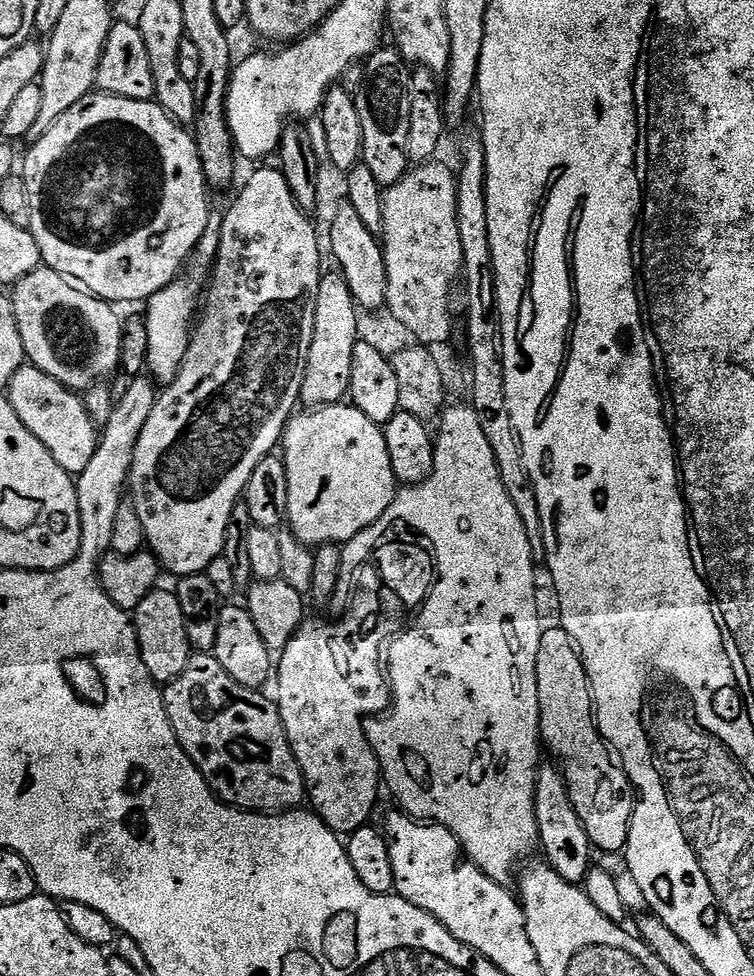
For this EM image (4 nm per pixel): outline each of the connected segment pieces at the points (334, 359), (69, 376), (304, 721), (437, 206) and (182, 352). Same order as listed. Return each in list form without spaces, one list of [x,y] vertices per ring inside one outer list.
[[[339,270],[331,271],[321,275],[316,295],[314,334],[300,391],[300,404],[304,406],[339,404],[349,395],[350,370],[354,366],[354,346],[359,334],[358,305],[350,294],[350,286],[346,286],[346,278]]]
[[[43,266],[16,281],[11,298],[18,318],[18,330],[22,330],[22,346],[26,346],[26,360],[31,367],[50,374],[50,378],[80,394],[85,388],[99,385],[103,376],[110,375],[119,366],[120,320],[116,317],[117,309],[108,301],[100,300],[67,276]]]
[[[367,608],[365,612],[354,610],[350,614],[341,615],[339,618],[341,620],[305,619],[299,630],[292,635],[288,645],[284,647],[284,651],[279,653],[278,656],[278,667],[274,672],[274,685],[276,684],[274,699],[280,708],[280,717],[282,718],[282,726],[286,730],[286,738],[294,750],[294,758],[298,758],[298,766],[304,775],[304,787],[307,799],[310,801],[311,811],[320,816],[322,822],[326,822],[326,826],[330,826],[333,832],[337,834],[351,834],[365,827],[371,821],[368,819],[371,818],[372,811],[376,808],[376,795],[379,794],[380,788],[382,792],[380,763],[376,761],[374,750],[364,733],[364,721],[367,717],[383,714],[388,711],[392,703],[392,689],[388,683],[385,665],[382,663],[382,644],[376,635],[376,627],[381,617],[373,609]]]
[[[429,162],[409,167],[397,184],[387,185],[384,193],[382,247],[386,262],[386,308],[410,330],[421,345],[446,343],[452,337],[452,283],[459,281],[464,267],[462,238],[458,234],[456,177],[444,164]]]
[[[177,278],[173,280],[171,284],[168,284],[162,290],[158,290],[146,302],[148,317],[144,320],[144,328],[148,331],[148,368],[153,372],[151,375],[154,377],[155,383],[160,386],[171,384],[173,378],[178,374],[178,370],[186,358],[188,342],[192,339],[192,333],[194,331],[194,317],[198,312],[198,300],[196,304],[196,284],[192,280],[184,279]]]

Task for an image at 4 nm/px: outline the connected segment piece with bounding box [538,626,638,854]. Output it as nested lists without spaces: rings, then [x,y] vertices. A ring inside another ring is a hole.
[[[559,626],[544,628],[542,638],[538,642],[538,706],[540,707],[540,739],[543,747],[557,756],[557,761],[564,760],[562,771],[564,781],[570,790],[570,800],[574,802],[574,810],[578,810],[578,818],[582,818],[582,826],[586,826],[586,834],[590,838],[593,849],[604,852],[623,853],[628,847],[630,822],[636,813],[637,795],[624,773],[623,767],[614,759],[596,725],[596,709],[592,703],[592,687],[580,657],[576,644]]]

